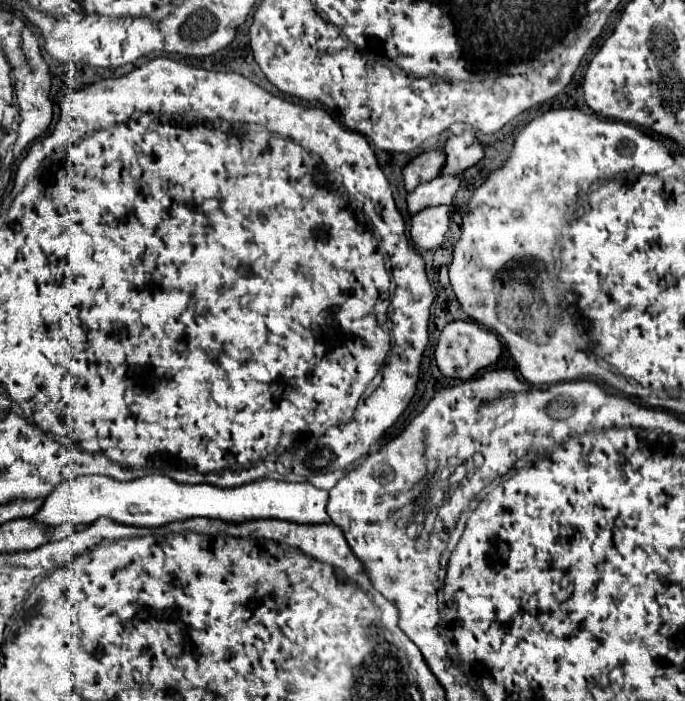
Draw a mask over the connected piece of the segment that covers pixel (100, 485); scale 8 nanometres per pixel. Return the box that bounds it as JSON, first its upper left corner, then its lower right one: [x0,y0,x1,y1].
[33,475,329,527]

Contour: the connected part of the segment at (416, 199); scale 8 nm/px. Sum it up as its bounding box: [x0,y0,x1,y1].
[407,177,459,217]

